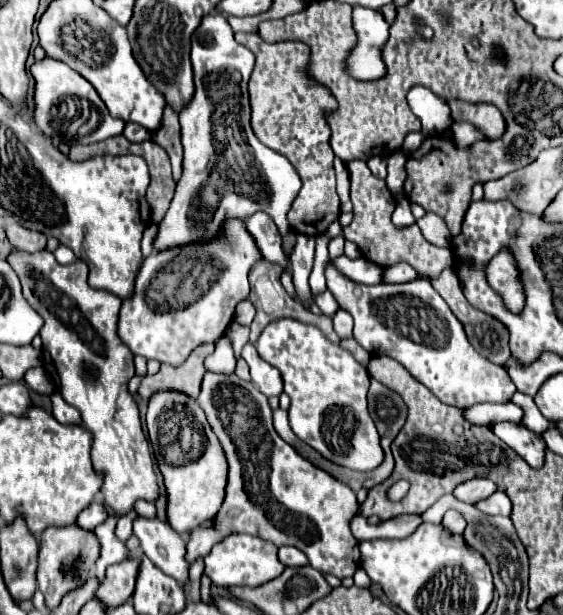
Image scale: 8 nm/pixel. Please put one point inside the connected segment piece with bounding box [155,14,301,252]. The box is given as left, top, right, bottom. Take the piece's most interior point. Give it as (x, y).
(226, 171)

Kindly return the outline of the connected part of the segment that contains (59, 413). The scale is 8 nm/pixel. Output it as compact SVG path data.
M55 390L53 394L51 394L51 402L53 402L53 416L63 424L81 424L81 416L77 416L77 410L73 408L73 406L69 406L63 398L61 398L61 394L59 394L59 390Z

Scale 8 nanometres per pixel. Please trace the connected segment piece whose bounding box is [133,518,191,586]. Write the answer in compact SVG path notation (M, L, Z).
M137 518L133 524L135 536L141 540L143 554L167 576L173 576L179 584L189 582L189 562L185 560L185 538L169 528L167 522Z

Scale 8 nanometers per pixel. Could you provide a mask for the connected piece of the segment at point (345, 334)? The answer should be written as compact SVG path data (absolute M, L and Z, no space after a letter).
M339 309L333 316L333 327L341 338L351 338L353 331L353 318L343 309Z

